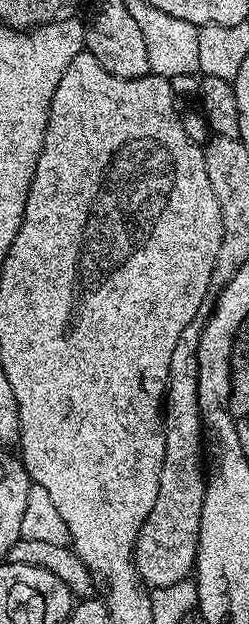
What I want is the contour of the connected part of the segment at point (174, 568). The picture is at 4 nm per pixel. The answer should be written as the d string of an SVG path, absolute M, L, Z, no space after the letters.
M195 318L181 332L167 377L163 431L165 432L165 460L161 464L161 480L157 488L157 504L145 520L141 532L135 537L135 567L148 587L177 584L190 579L195 568L201 504L205 500L205 427L199 413L199 335L204 319Z

